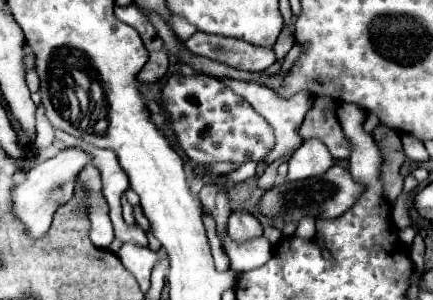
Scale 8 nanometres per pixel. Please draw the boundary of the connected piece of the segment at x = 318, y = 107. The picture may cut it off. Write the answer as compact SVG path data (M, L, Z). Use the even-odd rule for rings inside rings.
M315 97L313 107L307 111L299 133L303 139L321 139L335 159L347 159L351 155L353 145L343 135L335 109L337 103L331 97Z

